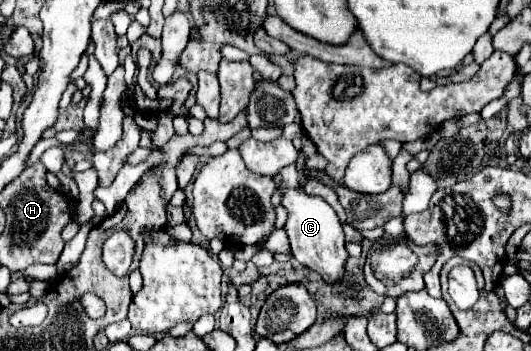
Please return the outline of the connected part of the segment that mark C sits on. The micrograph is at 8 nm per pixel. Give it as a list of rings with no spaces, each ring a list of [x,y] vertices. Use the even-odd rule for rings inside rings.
[[[287,189],[281,197],[281,205],[287,209],[287,223],[283,229],[289,237],[291,255],[301,265],[317,271],[325,281],[339,281],[343,277],[343,265],[349,255],[345,251],[343,227],[335,209],[321,197],[307,195],[303,189]]]

